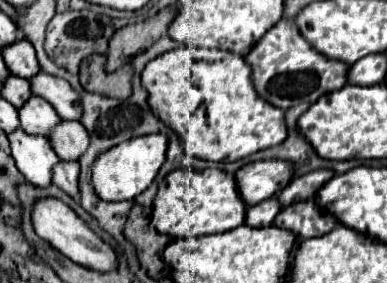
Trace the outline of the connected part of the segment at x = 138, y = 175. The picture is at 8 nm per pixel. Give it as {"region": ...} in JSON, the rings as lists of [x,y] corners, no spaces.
{"region":[[[157,133],[157,135],[133,137],[103,151],[91,163],[91,185],[95,195],[101,197],[103,201],[131,201],[141,191],[145,191],[155,179],[157,171],[165,161],[165,149],[167,149],[165,135]]]}

